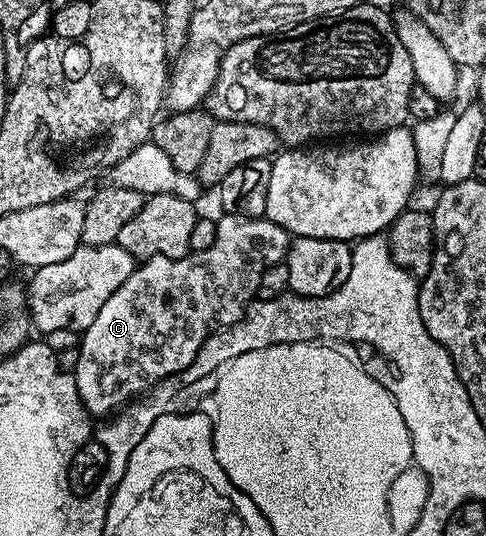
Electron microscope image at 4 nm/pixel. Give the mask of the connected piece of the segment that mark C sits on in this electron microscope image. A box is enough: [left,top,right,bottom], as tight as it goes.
[73,214,292,416]

